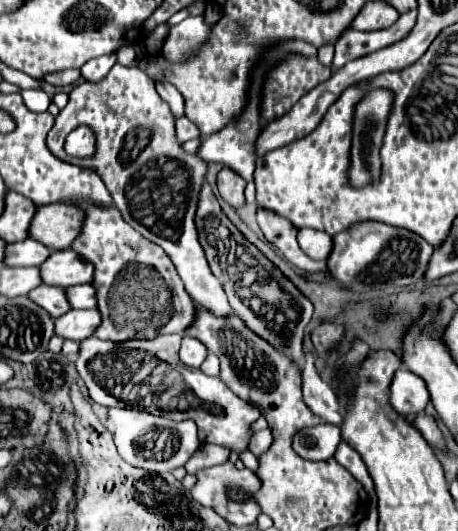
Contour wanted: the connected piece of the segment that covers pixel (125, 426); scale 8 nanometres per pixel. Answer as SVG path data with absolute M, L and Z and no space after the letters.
M110 408L108 420L114 426L114 442L122 460L128 460L130 466L142 468L146 472L154 472L154 474L172 472L174 468L184 466L186 460L200 446L200 440L196 436L196 424L192 420L174 422L168 418L152 416L148 412L122 410L122 408Z

